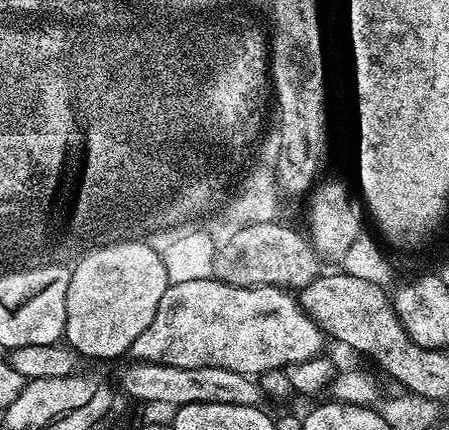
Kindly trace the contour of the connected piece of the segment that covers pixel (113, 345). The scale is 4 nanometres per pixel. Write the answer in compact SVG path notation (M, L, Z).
M133 239L101 245L88 250L73 266L68 283L64 341L82 359L129 354L132 343L136 343L136 339L144 335L148 323L152 323L152 315L156 315L156 307L160 307L160 299L168 282L161 252L144 242L142 239Z

